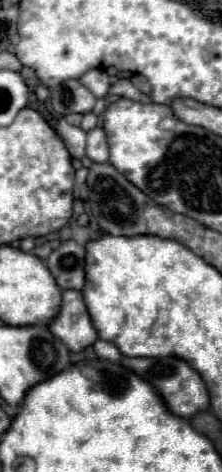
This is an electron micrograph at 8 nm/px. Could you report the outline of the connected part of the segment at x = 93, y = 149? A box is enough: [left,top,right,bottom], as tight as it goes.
[86,126,108,162]

